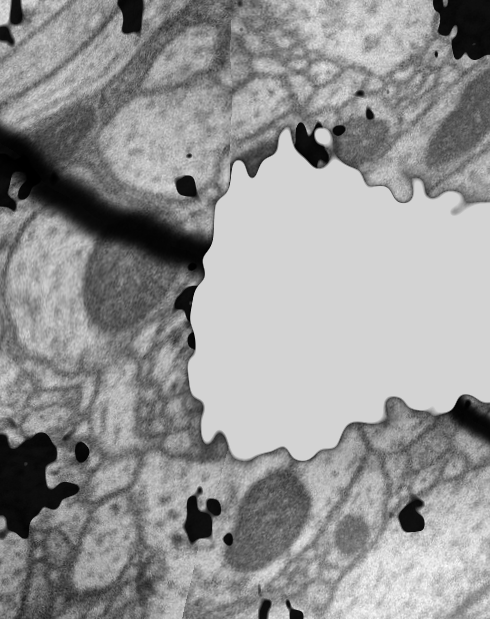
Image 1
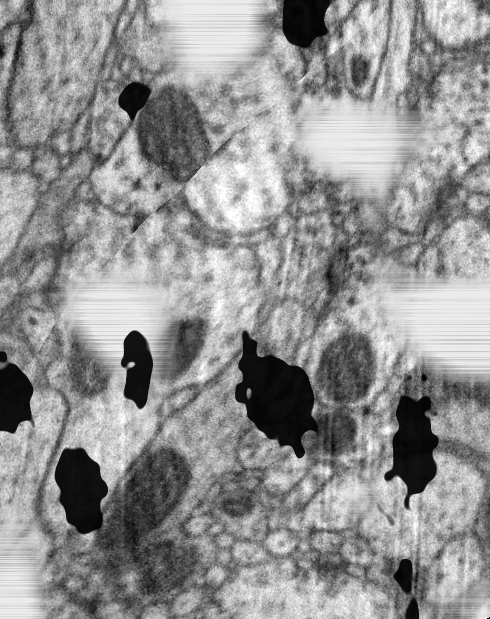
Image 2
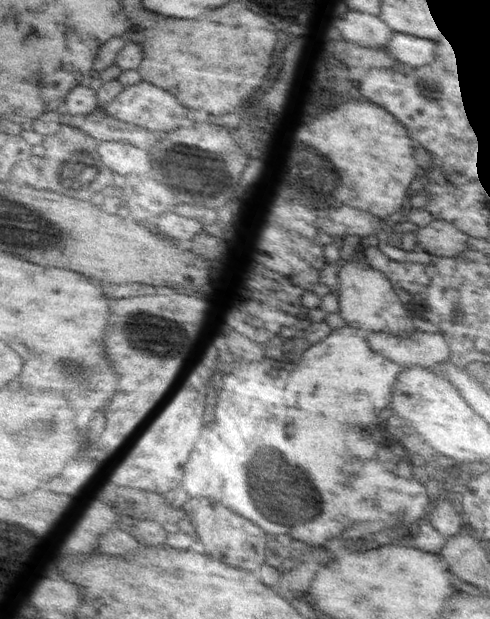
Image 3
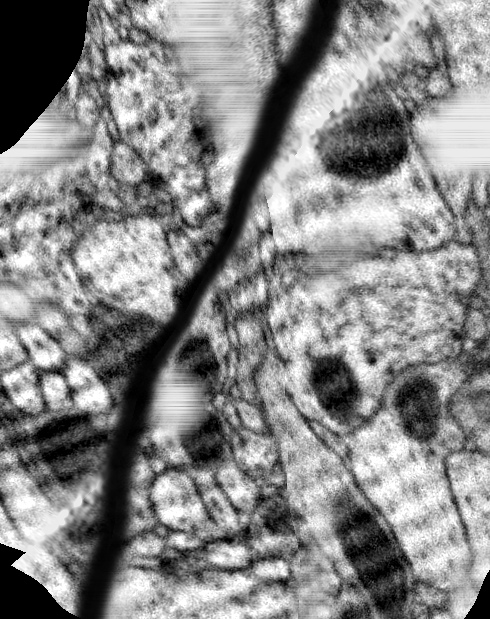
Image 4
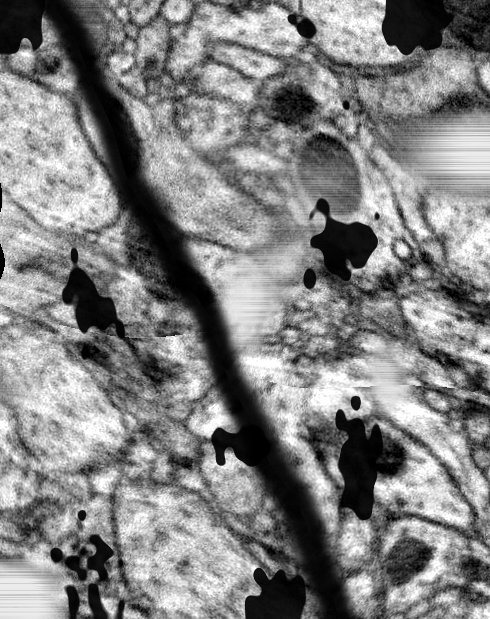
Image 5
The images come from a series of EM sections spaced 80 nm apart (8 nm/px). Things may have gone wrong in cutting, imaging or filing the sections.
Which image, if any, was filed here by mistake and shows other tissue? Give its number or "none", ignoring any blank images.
none

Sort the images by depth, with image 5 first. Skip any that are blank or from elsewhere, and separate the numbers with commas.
5, 2, 4, 3, 1

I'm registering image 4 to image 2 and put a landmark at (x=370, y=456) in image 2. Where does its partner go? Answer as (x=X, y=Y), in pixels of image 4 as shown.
(x=155, y=446)

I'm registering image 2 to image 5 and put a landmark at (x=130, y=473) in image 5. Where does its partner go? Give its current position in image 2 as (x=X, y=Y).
(x=39, y=144)

